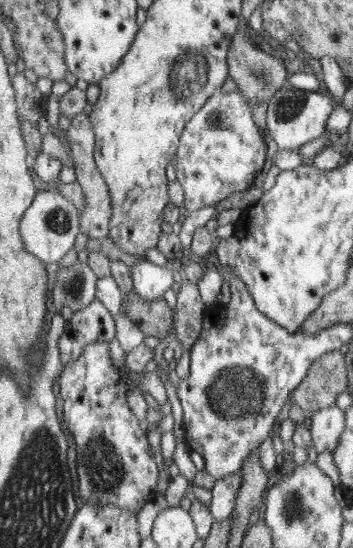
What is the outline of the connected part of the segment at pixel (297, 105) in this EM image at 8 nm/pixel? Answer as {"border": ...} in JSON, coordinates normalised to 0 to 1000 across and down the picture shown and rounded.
{"border":[[[878,128],[833,135],[816,150],[816,157],[788,166],[759,186],[754,237],[785,261],[788,272],[841,276],[864,261],[921,246],[921,226],[949,193],[918,168],[912,151]]]}

